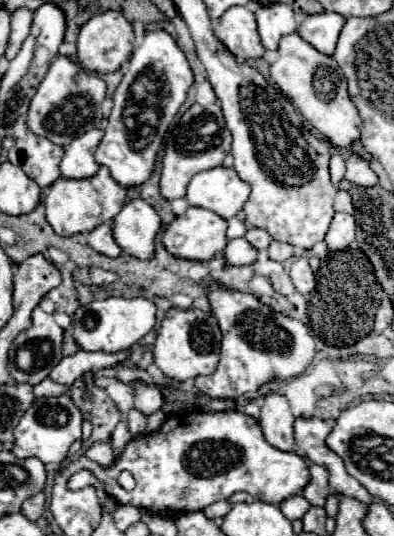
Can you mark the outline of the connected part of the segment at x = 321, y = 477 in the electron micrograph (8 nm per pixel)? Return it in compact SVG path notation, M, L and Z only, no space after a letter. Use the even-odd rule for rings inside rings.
M310 464L310 474L312 480L310 484L302 490L302 496L312 504L312 506L324 506L326 498L330 496L330 484L328 484L328 474L326 468L318 464Z

